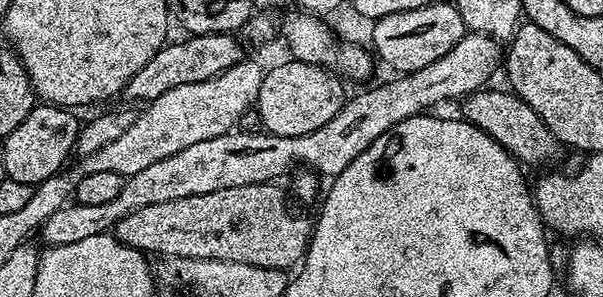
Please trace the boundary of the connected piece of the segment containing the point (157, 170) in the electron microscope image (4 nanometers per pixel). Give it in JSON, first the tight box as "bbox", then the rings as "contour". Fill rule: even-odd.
{"bbox":[40,32,504,247],"contour":[[[468,32],[454,45],[452,52],[444,52],[444,56],[428,64],[428,68],[413,70],[411,74],[399,73],[391,82],[382,82],[371,90],[362,90],[355,98],[354,95],[347,97],[340,112],[336,112],[336,116],[332,116],[324,128],[316,128],[316,132],[308,132],[304,136],[289,138],[265,132],[231,132],[192,144],[190,148],[184,148],[167,159],[157,160],[156,164],[149,165],[142,172],[127,177],[119,195],[108,204],[91,205],[75,201],[60,207],[40,227],[40,235],[47,247],[75,243],[88,236],[113,231],[116,223],[136,208],[164,204],[184,196],[220,192],[220,188],[278,180],[281,174],[289,175],[301,166],[313,170],[323,179],[332,180],[344,172],[344,168],[348,168],[348,164],[352,164],[352,160],[356,160],[356,156],[360,156],[368,144],[384,136],[388,128],[429,111],[437,102],[450,102],[453,98],[461,100],[483,89],[489,83],[486,81],[497,70],[499,73],[503,65],[504,50],[498,46],[501,46],[499,39]]]}

